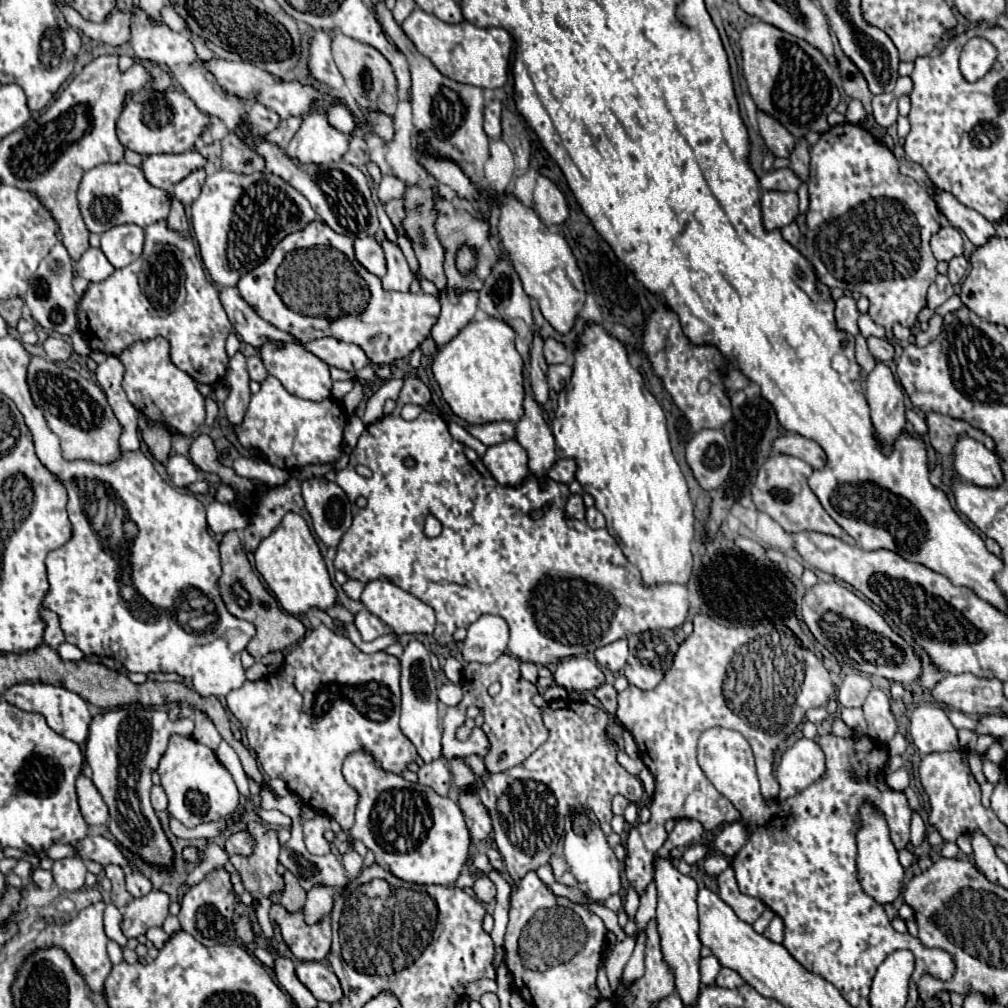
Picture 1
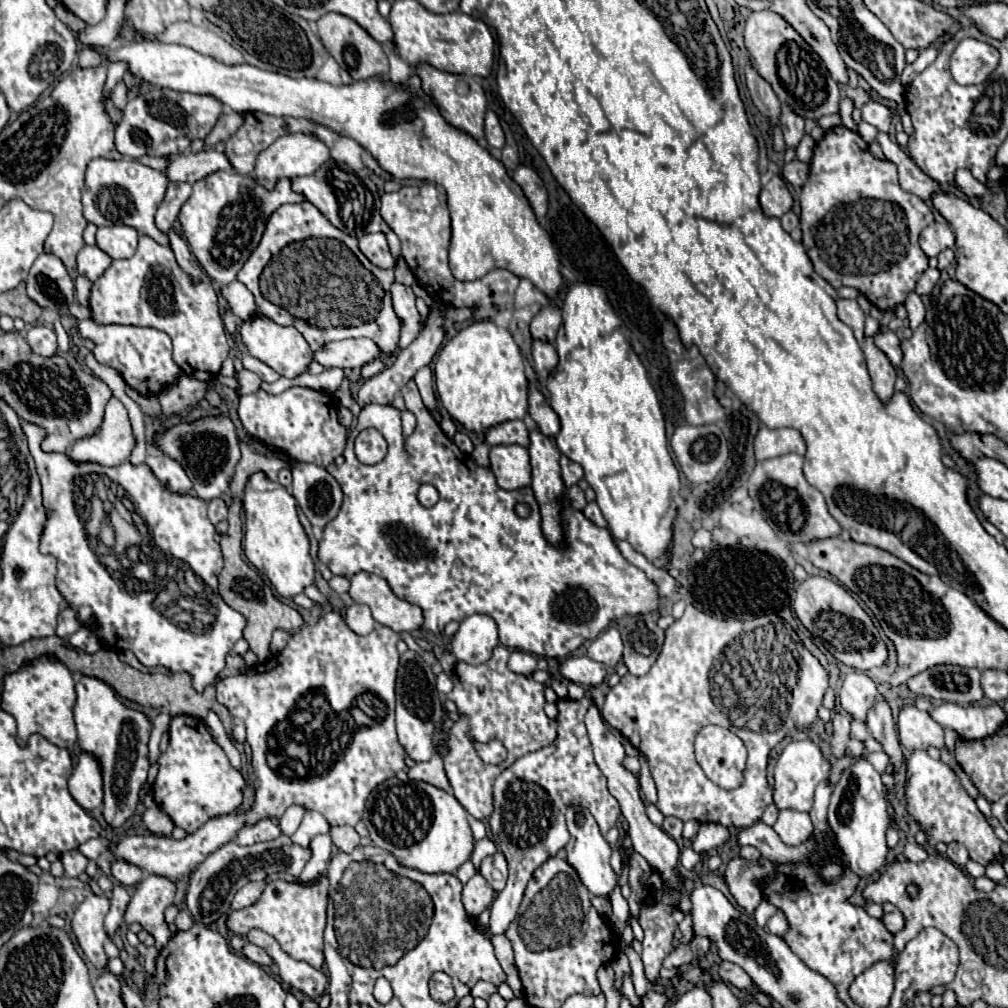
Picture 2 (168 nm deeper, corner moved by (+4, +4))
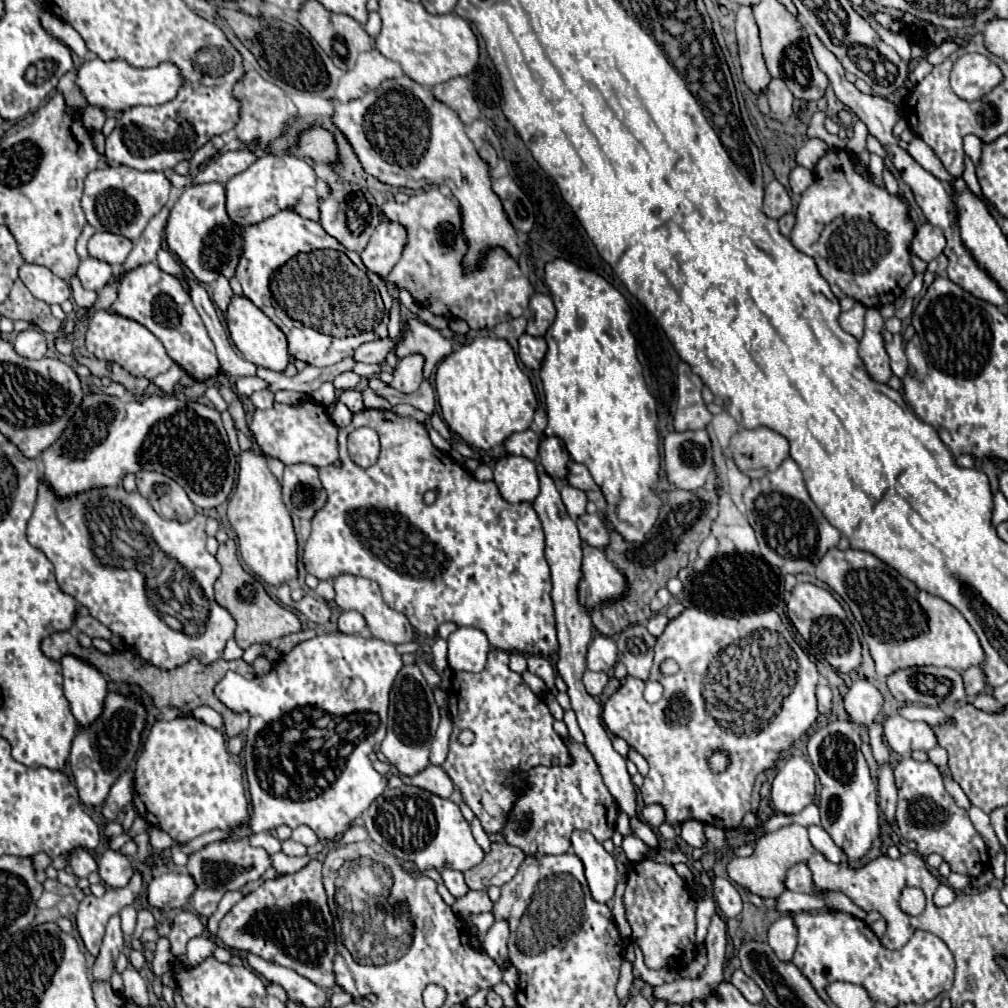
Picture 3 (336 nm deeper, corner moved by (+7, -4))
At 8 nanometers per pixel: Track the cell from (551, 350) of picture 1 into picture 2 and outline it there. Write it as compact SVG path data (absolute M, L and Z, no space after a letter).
M547 306L541 308L539 314L531 320L531 336L537 340L547 340L547 342L555 342L555 334L561 326L561 308L557 306Z

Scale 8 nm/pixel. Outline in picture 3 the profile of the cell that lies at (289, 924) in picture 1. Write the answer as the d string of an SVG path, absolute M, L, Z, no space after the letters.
M314 858L296 874L266 880L220 920L216 936L232 950L258 954L264 960L296 970L320 988L332 988L336 984L332 974L332 958L336 954L334 920L326 904L320 870L322 864Z

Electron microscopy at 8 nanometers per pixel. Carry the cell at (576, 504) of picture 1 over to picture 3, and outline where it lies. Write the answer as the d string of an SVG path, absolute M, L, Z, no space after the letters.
M562 486L560 488L560 494L562 494L562 502L570 514L572 520L578 520L582 514L586 514L586 494L578 488L572 488L572 486Z

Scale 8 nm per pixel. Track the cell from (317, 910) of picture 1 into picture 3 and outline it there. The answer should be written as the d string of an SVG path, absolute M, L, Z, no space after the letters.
M286 840L282 842L282 852L288 854L288 856L306 856L308 848L300 842L294 842L294 840Z

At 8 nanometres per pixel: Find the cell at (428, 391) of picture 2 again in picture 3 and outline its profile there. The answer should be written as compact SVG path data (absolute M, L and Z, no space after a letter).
M406 318L406 328L402 330L402 340L398 342L398 358L408 354L424 354L426 364L423 368L424 378L430 378L436 364L452 352L452 342L446 340L436 328L428 326L420 318Z

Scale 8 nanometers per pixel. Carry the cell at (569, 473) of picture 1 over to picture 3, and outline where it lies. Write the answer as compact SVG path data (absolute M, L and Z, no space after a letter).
M576 462L568 464L566 484L574 486L574 488L580 488L580 490L598 490L592 476L590 476L590 472L582 464L576 464Z

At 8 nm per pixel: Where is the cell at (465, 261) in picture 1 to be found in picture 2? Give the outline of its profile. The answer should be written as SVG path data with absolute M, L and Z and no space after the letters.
M143 40L143 42L129 42L121 44L115 50L107 52L107 60L111 62L125 62L129 72L157 88L169 88L175 92L193 92L193 94L211 94L223 104L231 106L235 112L265 112L271 116L301 116L313 120L317 124L329 126L341 136L353 138L361 144L377 162L379 166L389 172L393 178L399 180L425 180L435 182L445 188L449 198L449 212L453 224L451 248L449 248L449 266L457 280L477 280L495 268L507 268L509 272L517 274L519 278L531 280L543 294L555 296L563 284L559 272L559 256L551 244L549 234L537 224L535 214L523 194L523 190L507 176L507 170L501 160L491 156L491 152L479 142L469 136L467 132L447 124L441 112L435 108L433 100L423 92L419 76L411 76L411 80L403 86L395 86L391 80L373 76L371 80L359 80L349 86L333 86L321 80L311 78L289 78L283 74L259 70L249 64L241 66L225 66L223 62L203 56L187 46L179 44L165 44L159 40Z

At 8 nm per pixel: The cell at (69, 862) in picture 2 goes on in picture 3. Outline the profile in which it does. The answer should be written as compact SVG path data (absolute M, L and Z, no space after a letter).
M78 848L76 852L72 852L70 866L72 866L74 874L76 874L76 876L80 876L80 878L86 878L90 872L98 870L96 860L92 858L92 854L90 854L90 852L84 852L84 848Z

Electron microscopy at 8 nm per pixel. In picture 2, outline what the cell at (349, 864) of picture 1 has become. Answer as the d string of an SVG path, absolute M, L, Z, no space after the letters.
M337 826L337 828L331 828L329 834L331 834L333 844L341 852L351 852L359 844L359 840L361 840L361 836L355 832L353 826Z

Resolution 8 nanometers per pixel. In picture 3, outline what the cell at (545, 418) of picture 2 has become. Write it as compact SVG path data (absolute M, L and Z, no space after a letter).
M542 434L540 450L538 450L538 452L540 452L540 462L542 462L544 470L546 470L552 478L564 482L564 480L566 480L566 472L568 472L568 468L566 468L568 452L566 452L566 448L564 448L564 442L562 442L560 438L556 438L556 436L546 436L546 434Z

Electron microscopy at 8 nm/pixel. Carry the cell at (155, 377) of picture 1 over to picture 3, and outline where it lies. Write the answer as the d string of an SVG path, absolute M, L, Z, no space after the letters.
M96 310L92 314L88 328L84 332L84 348L88 350L90 356L104 360L104 362L120 364L132 376L146 378L146 380L156 378L158 374L166 372L174 364L172 358L166 354L162 342L150 330L146 330L142 324L134 320L128 320L116 314L108 314L106 310Z

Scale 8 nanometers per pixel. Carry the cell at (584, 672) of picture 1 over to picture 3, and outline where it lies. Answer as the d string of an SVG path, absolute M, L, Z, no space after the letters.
M586 670L586 672L584 672L582 682L584 682L586 692L588 692L590 696L600 696L600 694L602 694L602 690L604 690L604 686L606 686L606 682L608 682L608 674Z

